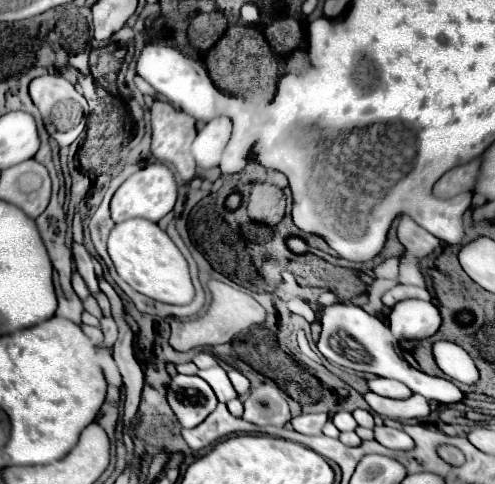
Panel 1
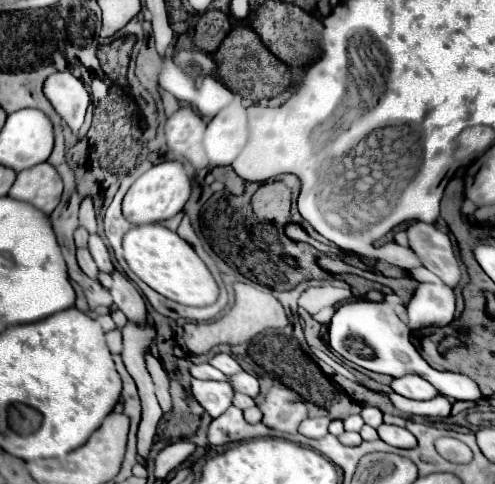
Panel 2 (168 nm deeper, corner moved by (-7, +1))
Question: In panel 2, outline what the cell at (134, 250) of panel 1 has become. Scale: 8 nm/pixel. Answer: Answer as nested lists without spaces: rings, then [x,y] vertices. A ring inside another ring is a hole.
[[[150,223],[132,227],[122,239],[122,249],[128,267],[160,295],[192,307],[204,307],[216,301],[218,287],[206,265],[184,239],[180,239],[174,231],[166,229],[164,225]]]

